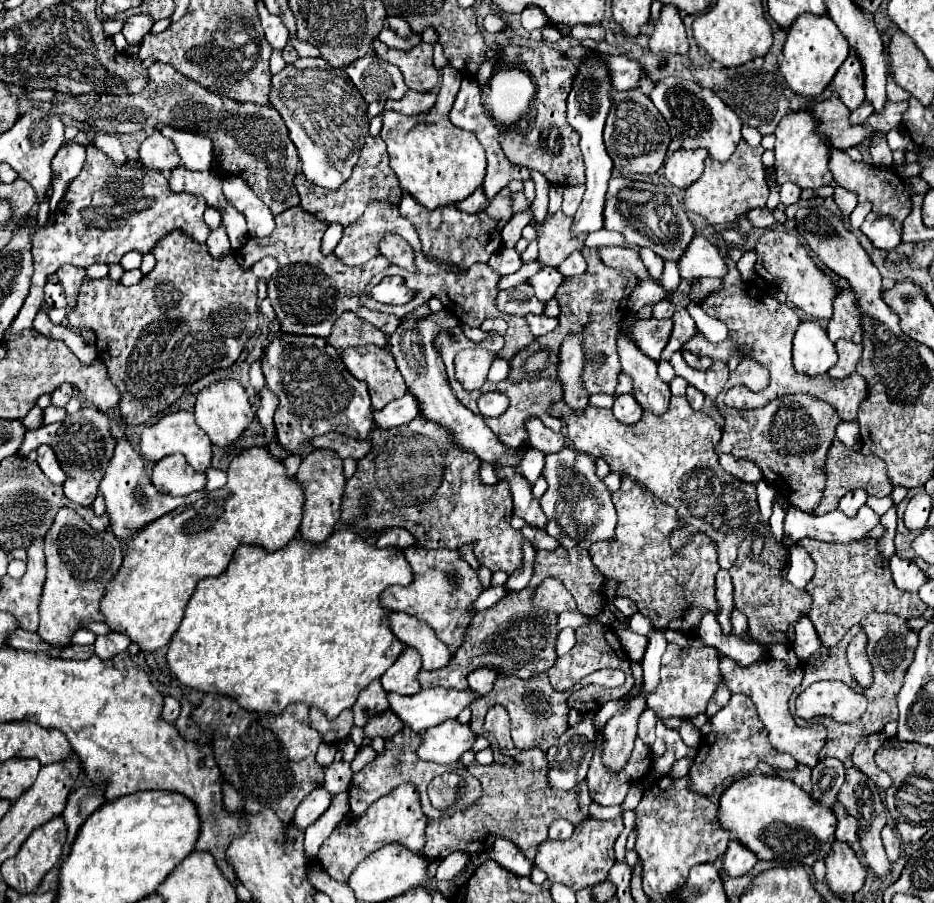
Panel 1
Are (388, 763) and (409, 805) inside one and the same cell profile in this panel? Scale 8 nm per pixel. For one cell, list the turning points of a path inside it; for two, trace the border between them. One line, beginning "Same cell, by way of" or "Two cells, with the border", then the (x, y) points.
Two cells, with the border (376, 801), (380, 800), (385, 794), (389, 794), (397, 786), (405, 782), (412, 782), (419, 789), (421, 806), (423, 812), (427, 815), (428, 821)

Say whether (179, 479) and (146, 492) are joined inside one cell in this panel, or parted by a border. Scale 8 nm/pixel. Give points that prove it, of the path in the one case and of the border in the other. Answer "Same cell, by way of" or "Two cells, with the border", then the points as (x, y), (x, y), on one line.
Two cells, with the border (150, 476), (157, 490), (165, 494), (181, 497), (188, 496), (193, 492), (203, 491), (208, 480), (205, 473)

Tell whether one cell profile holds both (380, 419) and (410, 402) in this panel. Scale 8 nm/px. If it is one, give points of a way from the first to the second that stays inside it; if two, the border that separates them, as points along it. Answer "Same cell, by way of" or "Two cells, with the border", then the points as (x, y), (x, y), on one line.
Same cell, by way of (408, 407)

